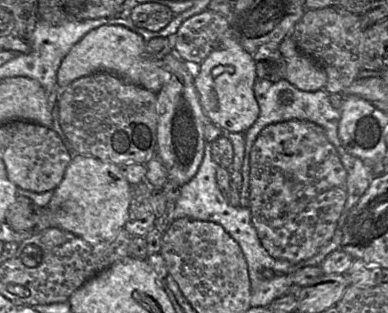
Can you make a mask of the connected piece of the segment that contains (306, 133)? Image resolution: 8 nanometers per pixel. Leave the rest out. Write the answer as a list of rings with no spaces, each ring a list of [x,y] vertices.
[[[290,120],[262,129],[250,153],[251,223],[262,246],[275,258],[298,263],[316,255],[333,237],[347,198],[347,172],[324,129],[310,121]]]

